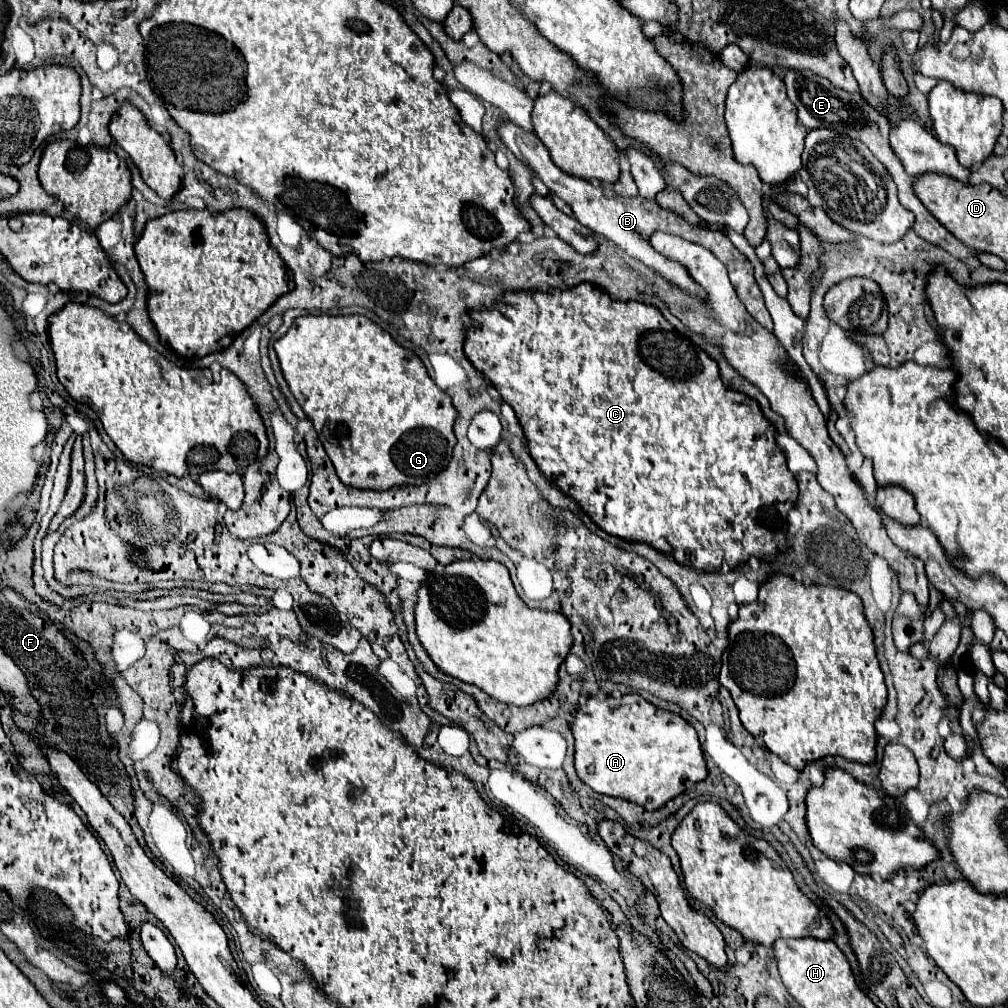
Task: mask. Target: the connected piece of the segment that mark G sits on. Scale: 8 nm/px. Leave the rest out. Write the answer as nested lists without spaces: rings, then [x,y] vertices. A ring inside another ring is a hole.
[[[304,315],[304,317],[296,317],[292,327],[288,329],[288,333],[274,343],[274,349],[278,353],[282,373],[290,385],[290,391],[294,393],[296,401],[304,409],[306,417],[314,423],[314,429],[322,441],[330,461],[334,463],[340,481],[344,481],[346,485],[352,485],[358,489],[378,489],[378,491],[386,491],[396,485],[422,485],[422,483],[428,483],[430,479],[434,479],[448,465],[448,461],[452,457],[452,449],[456,445],[456,435],[452,431],[452,425],[454,425],[454,419],[458,417],[450,395],[444,393],[430,379],[424,363],[420,361],[420,357],[414,351],[398,345],[390,337],[388,331],[384,331],[380,325],[376,325],[368,317],[364,317],[364,315],[338,315],[338,317],[334,317],[334,315]]]

